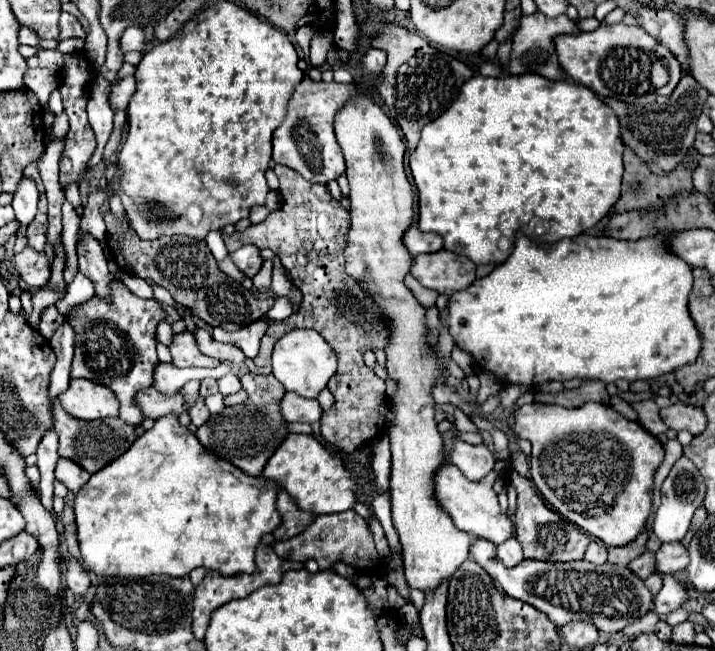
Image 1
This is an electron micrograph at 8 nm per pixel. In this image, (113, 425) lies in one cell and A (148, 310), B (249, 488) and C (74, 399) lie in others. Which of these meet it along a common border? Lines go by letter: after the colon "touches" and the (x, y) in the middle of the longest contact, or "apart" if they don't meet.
A: touches (125, 422)
B: touches (115, 459)
C: touches (78, 418)

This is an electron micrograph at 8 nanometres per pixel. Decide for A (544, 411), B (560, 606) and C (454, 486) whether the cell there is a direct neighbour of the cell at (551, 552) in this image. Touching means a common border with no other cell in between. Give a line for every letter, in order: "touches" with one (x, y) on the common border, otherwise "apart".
A: touches (556, 510)
B: touches (553, 561)
C: touches (514, 527)

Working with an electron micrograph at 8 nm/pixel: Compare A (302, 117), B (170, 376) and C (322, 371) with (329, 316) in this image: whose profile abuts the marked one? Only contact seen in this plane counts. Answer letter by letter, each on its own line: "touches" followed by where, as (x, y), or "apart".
A: touches (300, 174)
B: apart
C: touches (321, 336)

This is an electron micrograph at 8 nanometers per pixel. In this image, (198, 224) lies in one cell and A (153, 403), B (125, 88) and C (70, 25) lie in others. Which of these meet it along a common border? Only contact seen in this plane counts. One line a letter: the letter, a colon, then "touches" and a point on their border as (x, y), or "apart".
A: apart
B: touches (133, 92)
C: apart

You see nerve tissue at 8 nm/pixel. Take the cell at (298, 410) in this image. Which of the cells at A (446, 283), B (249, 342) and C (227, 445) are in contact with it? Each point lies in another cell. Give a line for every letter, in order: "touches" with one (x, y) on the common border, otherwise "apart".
A: apart
B: apart
C: touches (279, 409)

